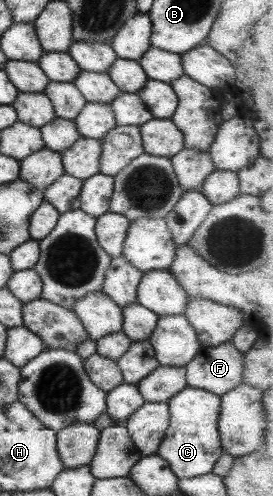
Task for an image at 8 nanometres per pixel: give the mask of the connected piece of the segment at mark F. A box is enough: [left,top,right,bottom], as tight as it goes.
[184,341,244,397]

